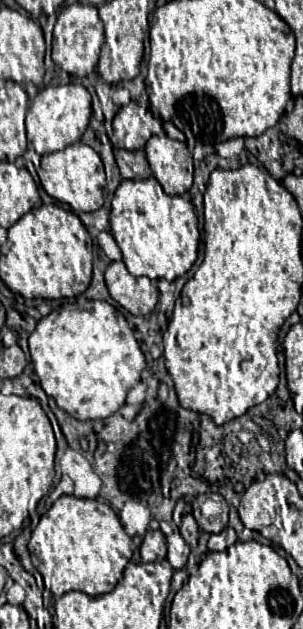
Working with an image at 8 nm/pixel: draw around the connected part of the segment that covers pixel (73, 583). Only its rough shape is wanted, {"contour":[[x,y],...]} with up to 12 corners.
{"contour":[[62,495],[28,549],[56,599],[110,593],[132,557],[112,507]]}

